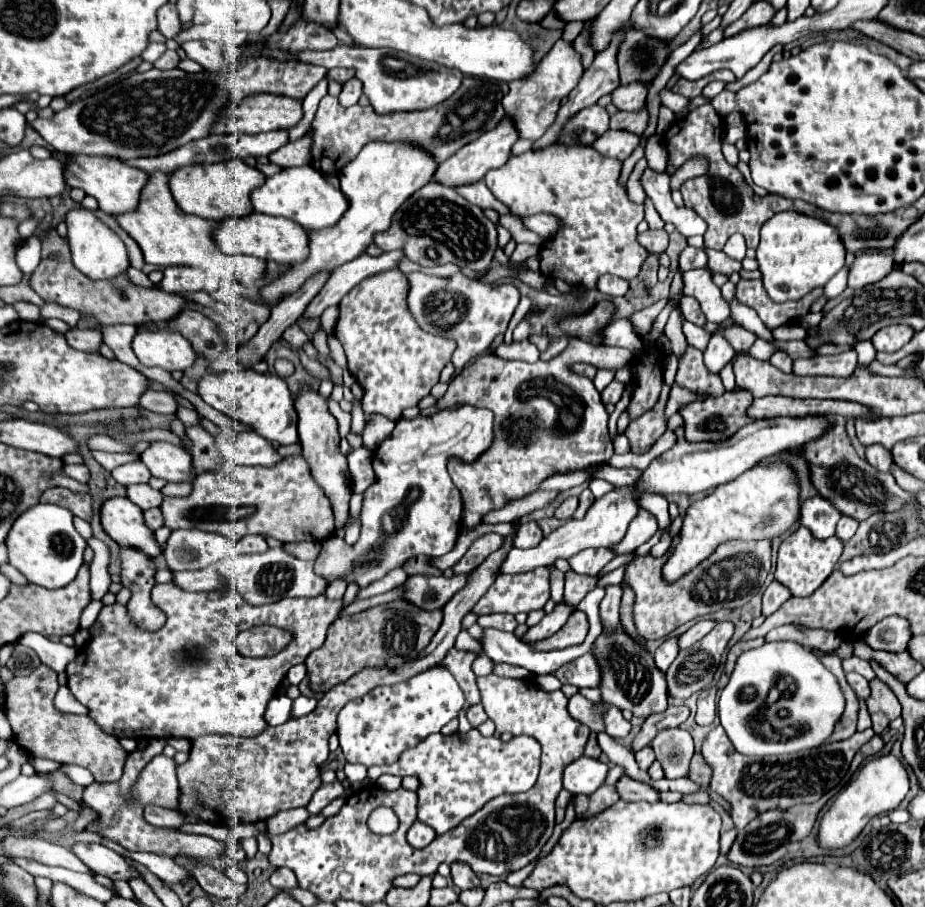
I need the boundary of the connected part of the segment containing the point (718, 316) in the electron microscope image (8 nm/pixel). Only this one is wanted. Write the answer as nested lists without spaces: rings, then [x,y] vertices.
[[[693,269],[683,273],[685,291],[683,295],[693,295],[711,323],[723,323],[729,317],[729,305],[721,295],[721,289],[711,281],[709,269]]]

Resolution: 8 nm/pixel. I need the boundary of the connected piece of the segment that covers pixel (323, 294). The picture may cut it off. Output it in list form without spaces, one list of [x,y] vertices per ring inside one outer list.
[[[397,249],[397,251],[381,253],[379,257],[371,257],[371,255],[363,253],[357,259],[343,263],[341,267],[337,267],[333,271],[335,275],[329,277],[325,287],[311,301],[311,305],[305,311],[305,317],[319,317],[329,305],[337,305],[341,301],[341,297],[345,293],[349,293],[355,285],[359,285],[363,279],[367,279],[375,273],[381,273],[381,271],[397,269],[401,259],[403,259],[403,251]]]

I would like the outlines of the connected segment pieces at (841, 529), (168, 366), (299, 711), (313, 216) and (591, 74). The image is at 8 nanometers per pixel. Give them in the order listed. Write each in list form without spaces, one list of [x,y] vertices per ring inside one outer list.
[[[843,515],[843,517],[839,519],[839,523],[837,523],[837,537],[839,537],[841,541],[851,539],[853,533],[857,531],[857,525],[859,525],[857,519],[853,519],[853,517],[849,517],[849,515]]]
[[[141,331],[133,339],[133,351],[141,365],[161,367],[169,373],[183,372],[197,359],[189,341],[173,331]]]
[[[299,697],[293,701],[293,711],[291,711],[291,717],[301,717],[301,715],[307,715],[315,709],[317,705],[317,699],[315,697]]]
[[[311,165],[287,167],[281,173],[269,177],[263,187],[251,193],[251,203],[257,213],[291,219],[297,225],[305,227],[307,231],[319,231],[325,227],[333,227],[341,219],[343,211],[347,211],[347,205],[349,205],[347,197],[339,189],[331,187],[325,181],[325,177],[319,175],[319,171],[315,171]]]
[[[629,19],[627,23],[623,23],[623,25],[621,25],[621,27],[619,27],[613,35],[611,35],[611,41],[609,41],[609,45],[607,45],[603,51],[597,51],[597,53],[595,53],[595,59],[593,59],[593,63],[585,69],[585,73],[583,73],[583,77],[581,77],[581,81],[579,81],[579,85],[577,85],[577,87],[569,93],[569,101],[567,101],[565,105],[561,105],[559,115],[557,115],[557,123],[553,123],[553,127],[547,131],[547,135],[543,135],[543,139],[537,139],[537,141],[533,143],[533,149],[553,145],[553,143],[555,143],[555,139],[557,139],[557,135],[559,135],[559,131],[561,131],[561,127],[563,127],[563,121],[567,121],[567,119],[571,117],[571,113],[581,111],[581,109],[585,109],[585,107],[589,107],[589,105],[595,105],[599,97],[609,95],[609,93],[611,93],[611,91],[619,85],[617,53],[619,53],[619,45],[623,43],[625,33],[627,33],[629,29],[631,29],[631,19]]]

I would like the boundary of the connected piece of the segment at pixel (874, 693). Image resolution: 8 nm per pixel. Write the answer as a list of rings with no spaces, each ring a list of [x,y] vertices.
[[[871,679],[871,695],[867,699],[867,709],[873,721],[873,731],[881,733],[895,717],[901,715],[901,705],[895,693],[881,679]]]

